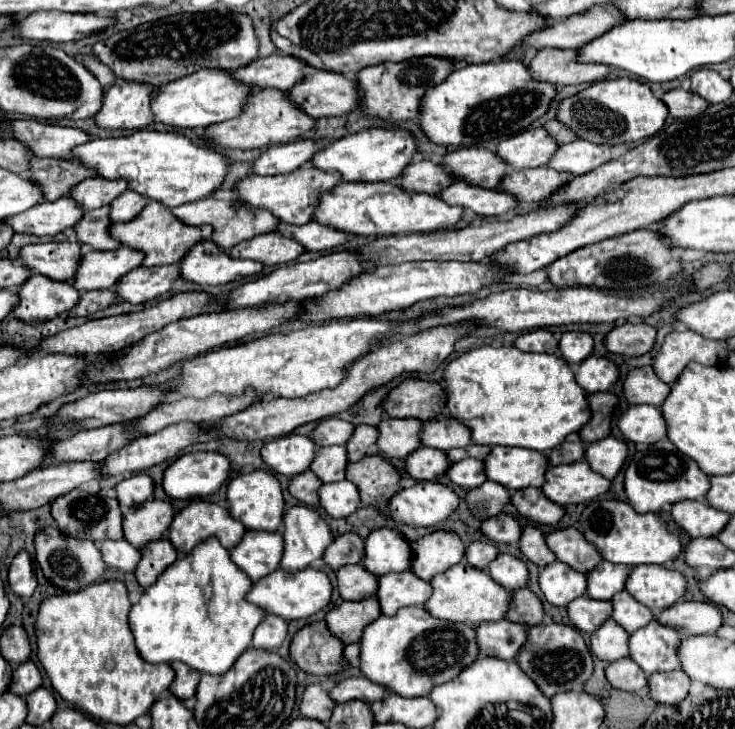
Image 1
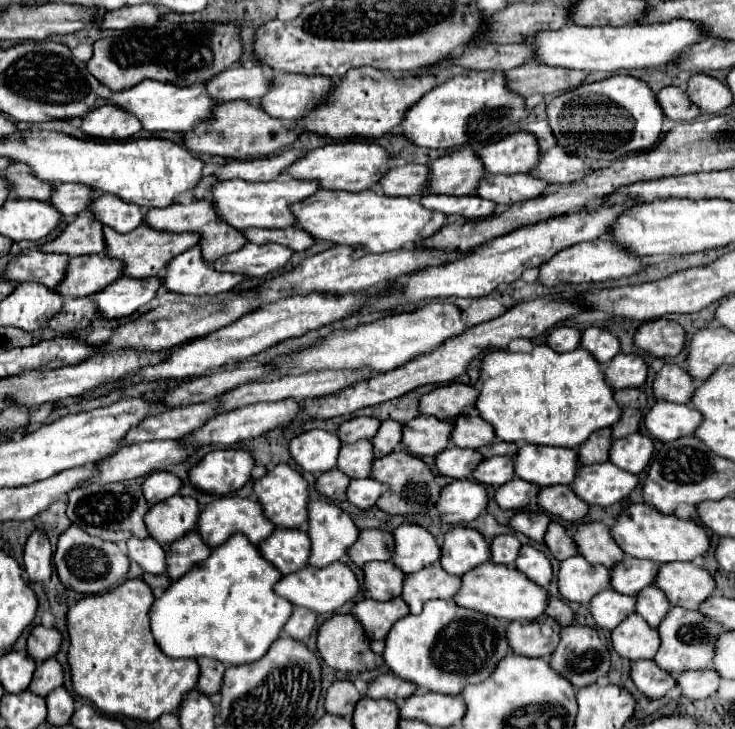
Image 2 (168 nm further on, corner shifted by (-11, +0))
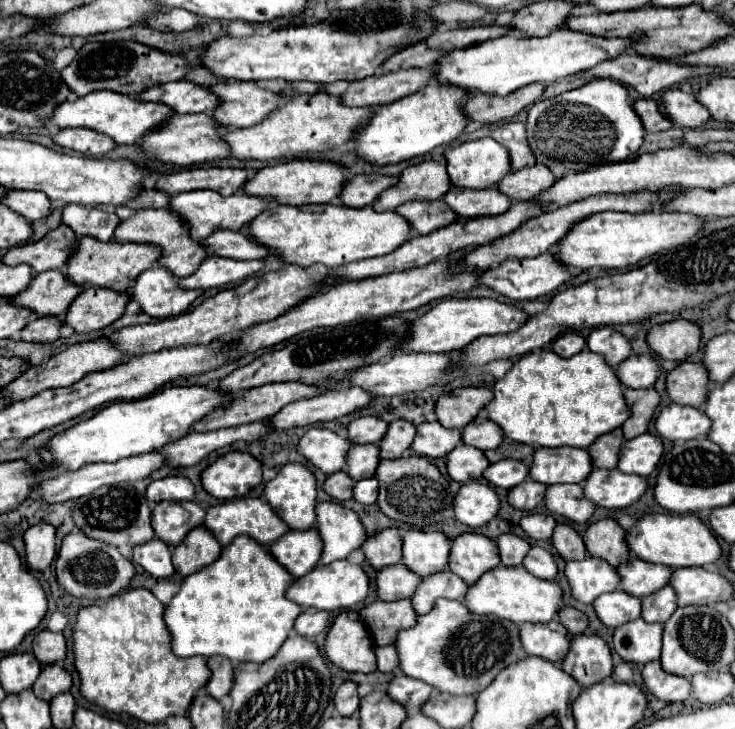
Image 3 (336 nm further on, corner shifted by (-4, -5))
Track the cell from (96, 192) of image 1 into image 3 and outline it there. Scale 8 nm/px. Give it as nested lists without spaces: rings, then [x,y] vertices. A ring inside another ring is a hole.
[[[9,192],[7,198],[3,200],[5,206],[13,208],[15,212],[19,212],[21,216],[25,216],[27,220],[39,220],[39,218],[47,218],[53,212],[53,204],[49,200],[49,196],[45,196],[43,192]]]

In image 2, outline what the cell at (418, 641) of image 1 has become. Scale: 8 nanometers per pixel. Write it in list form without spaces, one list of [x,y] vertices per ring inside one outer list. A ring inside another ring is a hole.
[[[432,599],[420,615],[406,615],[392,625],[386,637],[384,661],[394,675],[418,687],[458,695],[466,685],[488,679],[498,661],[512,651],[506,639],[508,623],[508,619],[458,607],[452,599]]]

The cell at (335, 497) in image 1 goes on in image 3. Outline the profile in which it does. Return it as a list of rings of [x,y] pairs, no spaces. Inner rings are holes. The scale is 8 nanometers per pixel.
[[[367,478],[355,484],[353,488],[353,498],[359,504],[375,504],[377,500],[377,480],[375,478]]]

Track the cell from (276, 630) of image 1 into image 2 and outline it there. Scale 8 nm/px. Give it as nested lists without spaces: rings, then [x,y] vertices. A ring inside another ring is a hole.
[[[296,607],[294,613],[292,613],[292,617],[288,619],[288,623],[284,625],[282,633],[288,635],[288,637],[292,637],[292,639],[304,641],[314,631],[316,621],[318,621],[318,615],[314,611],[308,611],[304,607]]]

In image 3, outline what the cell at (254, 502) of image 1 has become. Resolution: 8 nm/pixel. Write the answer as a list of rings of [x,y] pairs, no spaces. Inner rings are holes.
[[[285,464],[279,474],[265,484],[265,500],[291,530],[315,526],[315,476],[301,464]]]

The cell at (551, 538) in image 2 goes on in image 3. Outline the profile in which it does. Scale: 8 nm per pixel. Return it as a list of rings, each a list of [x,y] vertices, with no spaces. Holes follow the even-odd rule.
[[[557,524],[557,528],[553,530],[553,536],[551,536],[551,544],[555,546],[557,554],[567,562],[569,560],[583,560],[587,556],[581,536],[567,524]]]

